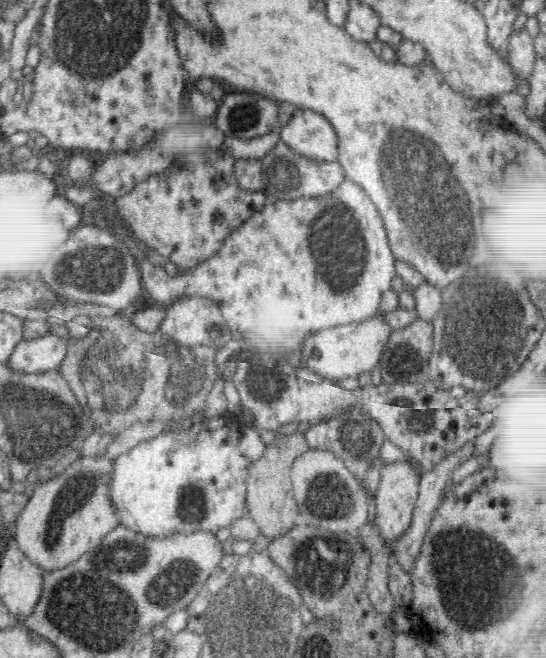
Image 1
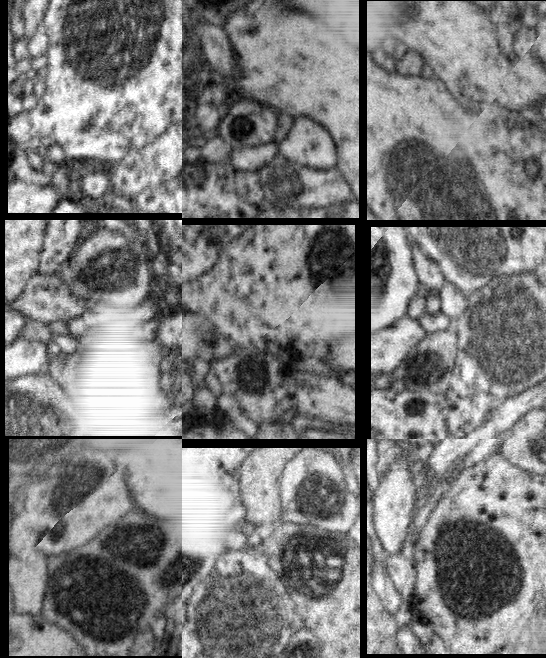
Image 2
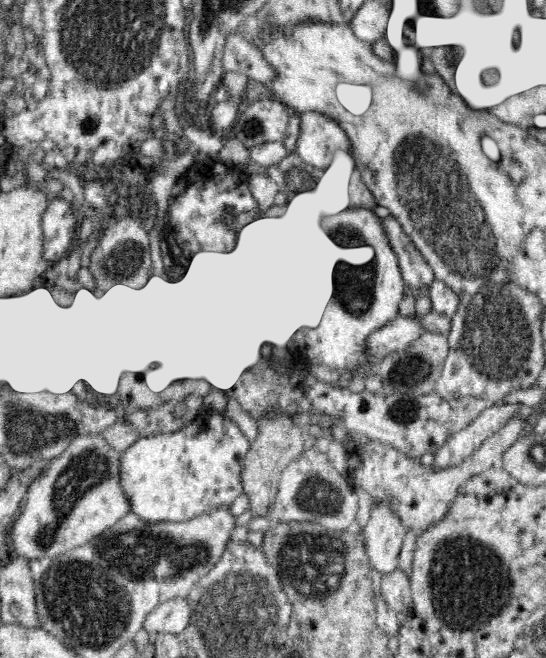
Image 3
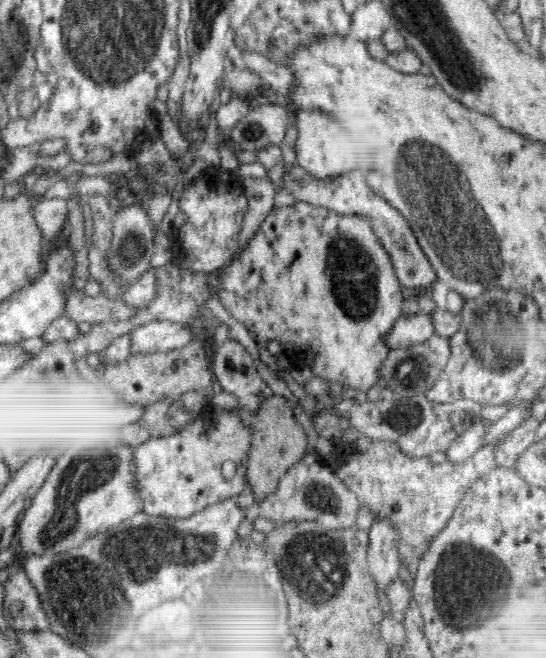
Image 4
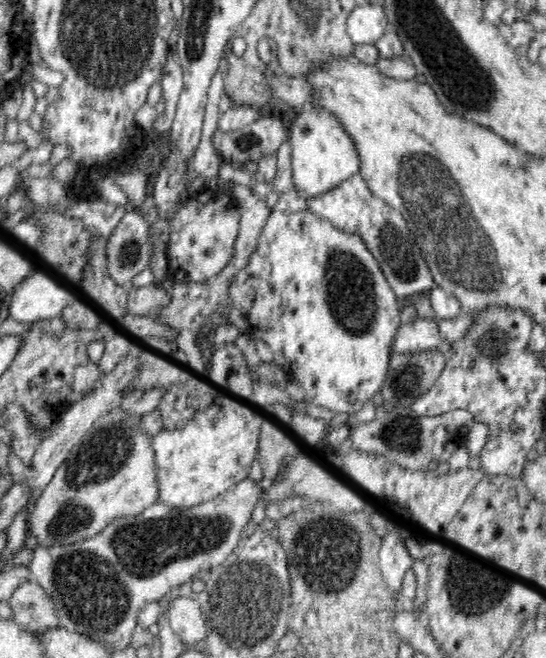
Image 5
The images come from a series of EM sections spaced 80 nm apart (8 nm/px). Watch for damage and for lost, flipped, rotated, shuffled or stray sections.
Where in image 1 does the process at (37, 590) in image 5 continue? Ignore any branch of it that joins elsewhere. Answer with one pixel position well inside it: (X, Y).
(19, 583)

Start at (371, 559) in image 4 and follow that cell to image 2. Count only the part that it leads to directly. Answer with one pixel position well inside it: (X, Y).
(394, 506)

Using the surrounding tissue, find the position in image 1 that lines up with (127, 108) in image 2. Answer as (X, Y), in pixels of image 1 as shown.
(115, 105)

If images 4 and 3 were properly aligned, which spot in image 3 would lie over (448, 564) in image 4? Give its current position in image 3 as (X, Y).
(448, 564)

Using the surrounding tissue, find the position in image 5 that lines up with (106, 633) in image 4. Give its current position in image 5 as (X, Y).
(109, 628)

